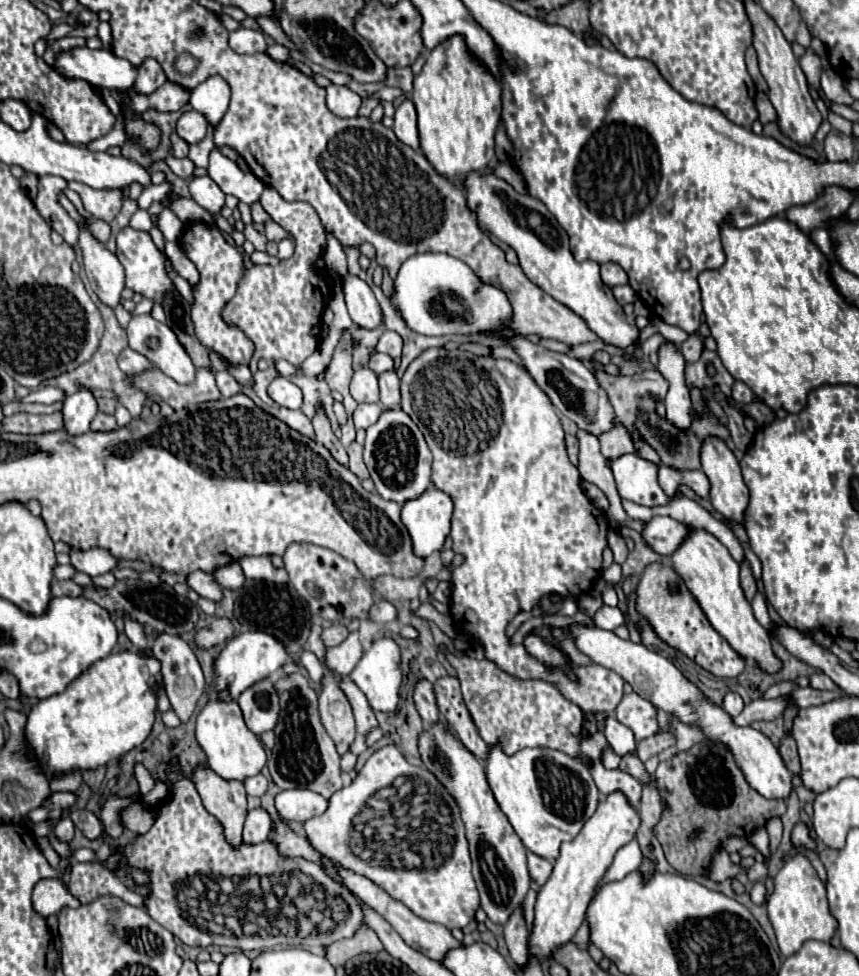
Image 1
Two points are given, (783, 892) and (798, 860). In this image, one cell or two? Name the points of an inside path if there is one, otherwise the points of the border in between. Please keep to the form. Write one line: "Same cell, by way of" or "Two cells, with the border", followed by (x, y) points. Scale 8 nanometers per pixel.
Same cell, by way of (781, 890)

